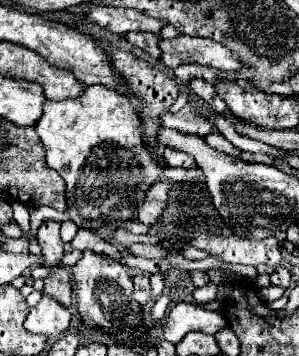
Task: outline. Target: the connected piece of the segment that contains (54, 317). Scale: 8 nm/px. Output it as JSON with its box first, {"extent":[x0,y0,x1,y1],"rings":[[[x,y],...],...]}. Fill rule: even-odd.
{"extent":[25,296,71,338],"rings":[[[43,296],[41,302],[35,308],[31,308],[25,320],[25,328],[35,334],[57,338],[69,328],[69,322],[71,322],[71,312],[51,296]]]}

